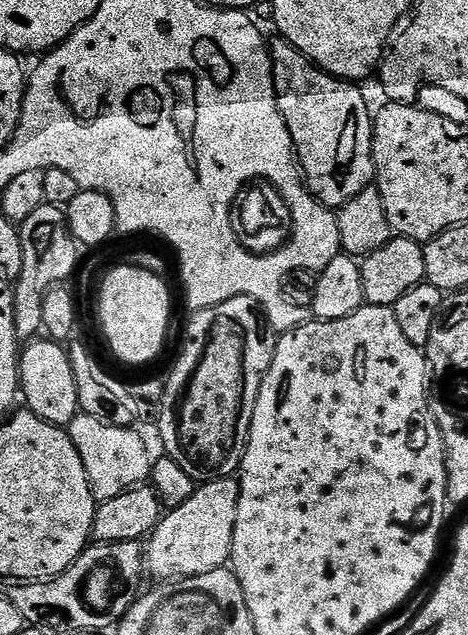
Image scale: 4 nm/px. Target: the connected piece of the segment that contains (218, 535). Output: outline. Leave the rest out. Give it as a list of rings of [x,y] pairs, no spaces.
[[[236,477],[216,478],[213,482],[198,485],[191,500],[172,507],[157,523],[152,534],[148,535],[147,545],[144,547],[146,571],[150,575],[153,573],[157,580],[180,580],[222,569],[230,561],[233,552],[235,516],[239,512],[240,499],[241,484]]]

